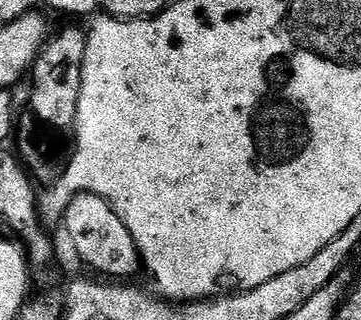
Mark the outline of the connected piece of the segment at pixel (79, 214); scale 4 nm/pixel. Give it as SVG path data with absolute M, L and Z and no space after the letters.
M78 193L64 211L61 225L67 228L67 237L76 255L89 268L96 269L99 272L96 274L107 279L131 279L135 272L140 272L137 243L133 235L129 235L129 227L117 219L117 211L113 211L105 199L92 193Z

